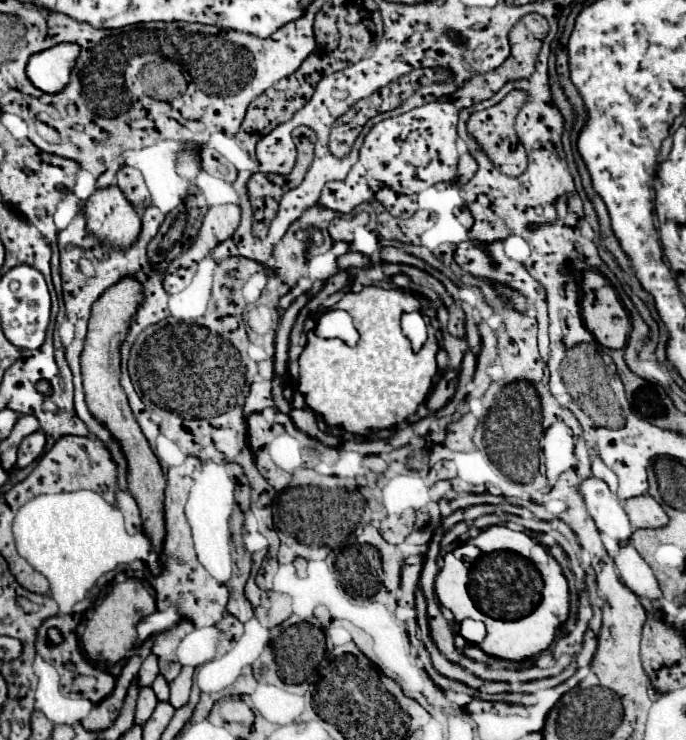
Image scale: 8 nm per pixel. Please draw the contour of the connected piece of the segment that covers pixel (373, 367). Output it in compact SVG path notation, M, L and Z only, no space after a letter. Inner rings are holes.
M364 285L360 293L346 293L334 309L346 311L360 333L360 341L354 347L348 347L341 340L323 339L316 337L314 331L307 333L307 343L298 359L300 363L300 379L298 379L298 391L304 395L306 405L320 413L324 421L332 427L340 427L352 435L366 435L370 431L390 429L396 423L404 421L408 415L416 413L418 405L426 399L428 389L432 385L432 377L436 375L436 353L438 353L438 341L436 333L430 325L430 319L424 316L428 327L428 341L422 345L418 353L412 351L410 341L404 337L400 327L402 313L421 312L420 301L416 295L402 291L402 289L382 289L378 285Z

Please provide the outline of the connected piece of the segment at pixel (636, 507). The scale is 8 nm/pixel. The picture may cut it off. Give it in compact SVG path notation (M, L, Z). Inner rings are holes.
M650 495L632 497L624 501L624 511L628 513L634 529L658 529L670 521L662 505Z

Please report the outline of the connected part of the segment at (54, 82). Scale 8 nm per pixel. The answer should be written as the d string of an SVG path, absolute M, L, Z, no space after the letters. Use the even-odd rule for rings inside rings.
M38 53L30 59L26 73L38 89L46 93L56 93L68 83L74 61L76 57L72 57L72 53L60 53L60 55L58 53Z

